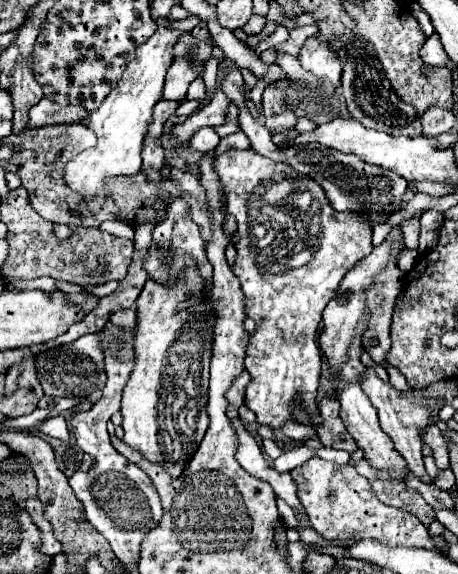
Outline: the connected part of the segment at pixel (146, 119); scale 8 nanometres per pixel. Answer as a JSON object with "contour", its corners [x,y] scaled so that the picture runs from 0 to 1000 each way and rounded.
{"contour":[[[371,33],[341,37],[341,40],[345,40],[341,57],[297,85],[297,103],[279,110],[262,145],[227,172],[218,190],[197,197],[197,211],[188,218],[214,235],[214,253],[192,263],[179,263],[144,287],[148,326],[179,336],[188,347],[201,347],[218,333],[218,326],[227,322],[227,312],[258,308],[258,305],[293,305],[306,298],[310,246],[319,235],[319,221],[332,207],[332,186],[354,169],[358,134],[380,103],[376,85],[397,61],[397,54],[367,47]]]}

